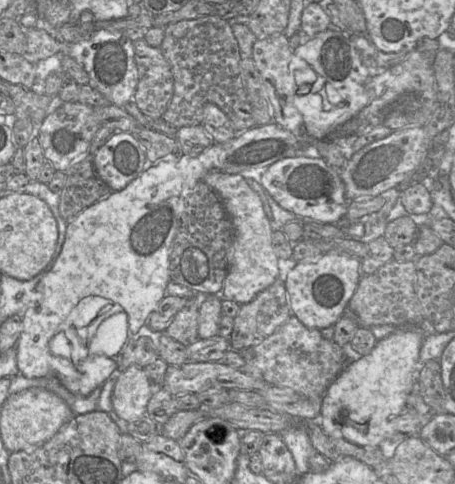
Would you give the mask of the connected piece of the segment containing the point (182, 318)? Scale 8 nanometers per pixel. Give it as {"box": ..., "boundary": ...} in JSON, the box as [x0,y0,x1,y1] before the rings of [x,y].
{"box":[165,295,210,347],"boundary":[[[197,295],[189,299],[188,303],[176,313],[165,331],[169,337],[185,347],[198,339],[198,316],[202,296],[210,295]]]}

